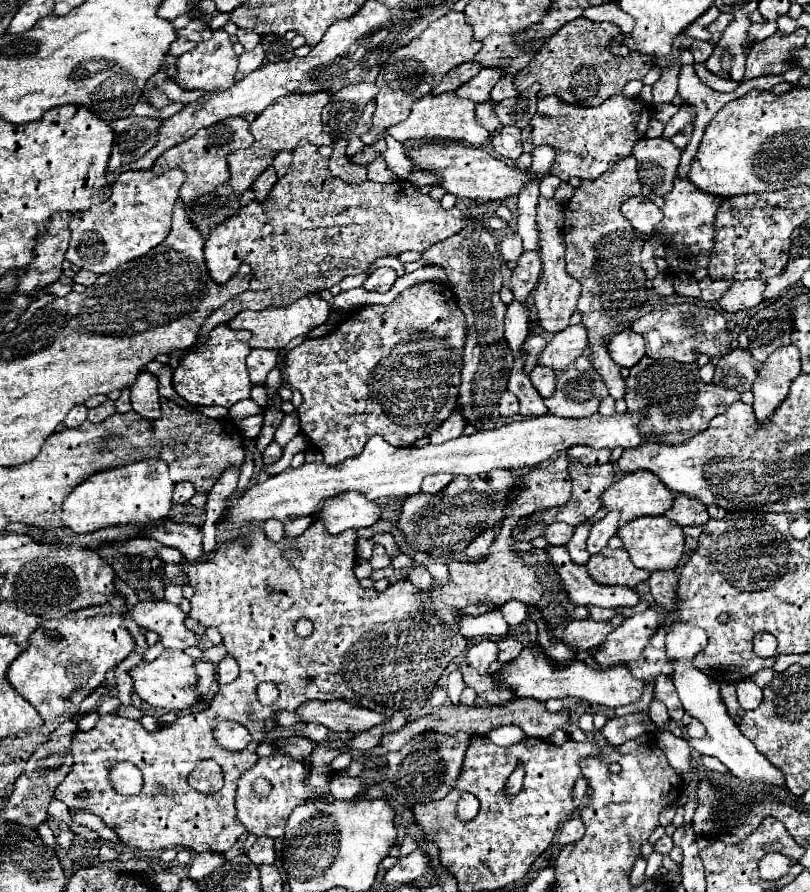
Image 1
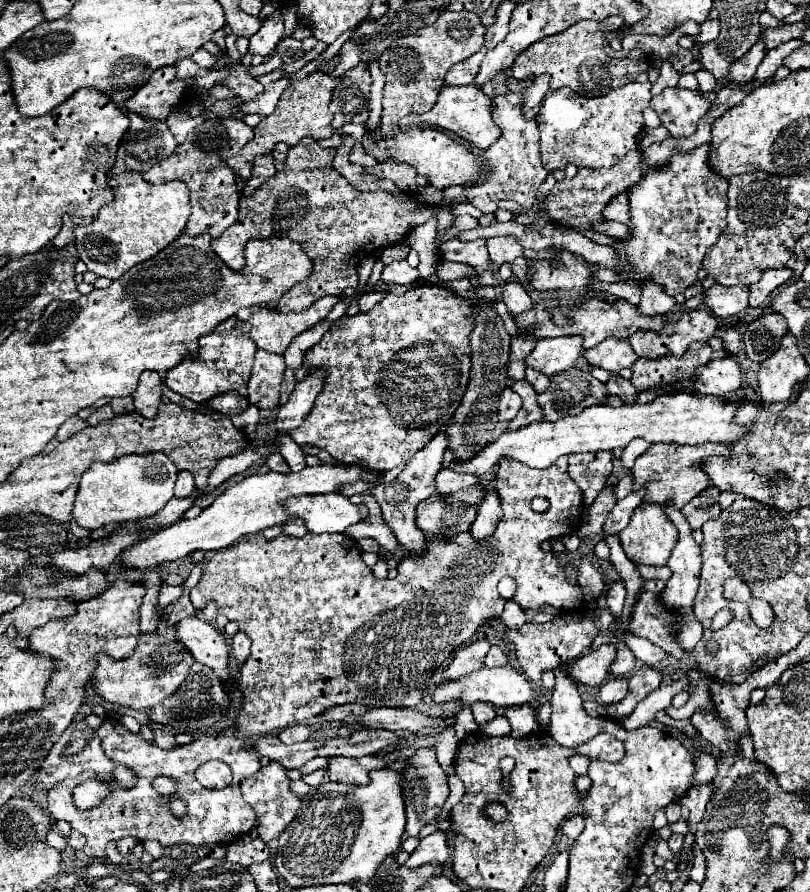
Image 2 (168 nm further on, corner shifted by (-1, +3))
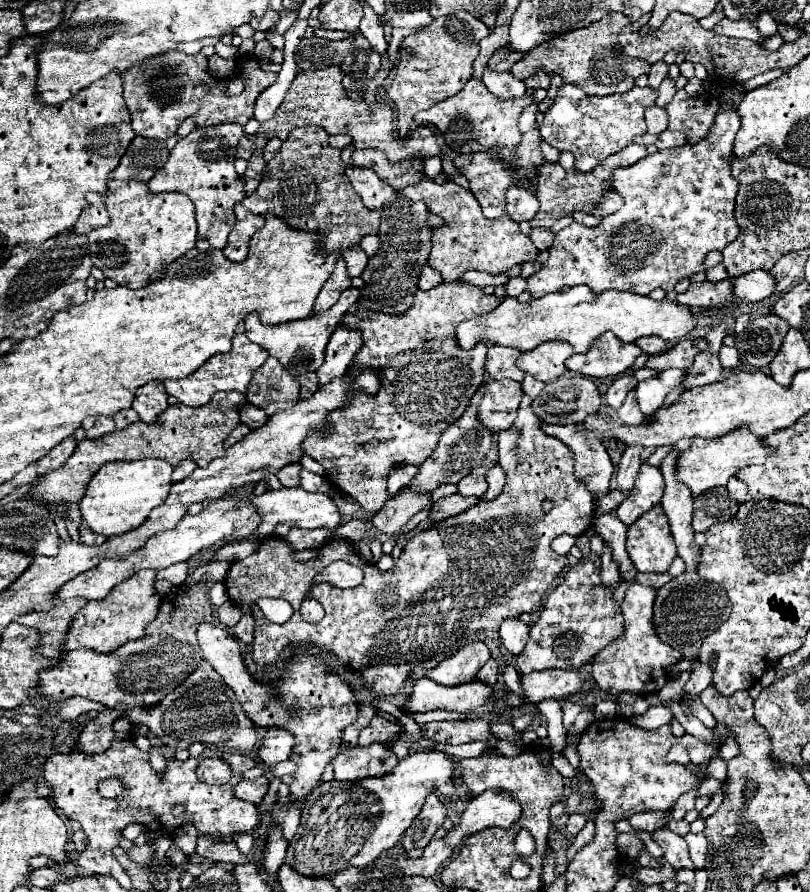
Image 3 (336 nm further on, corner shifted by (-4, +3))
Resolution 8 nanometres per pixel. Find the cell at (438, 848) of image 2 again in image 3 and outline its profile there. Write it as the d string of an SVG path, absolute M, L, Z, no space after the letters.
M489 788L483 794L471 798L461 816L461 822L449 830L445 842L457 846L465 836L485 828L509 828L519 820L519 802L503 788Z

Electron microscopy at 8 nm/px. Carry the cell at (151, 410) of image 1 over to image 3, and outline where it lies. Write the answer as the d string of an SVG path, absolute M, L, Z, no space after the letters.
M149 382L149 386L141 386L133 400L133 410L147 424L155 424L157 416L167 408L167 394L163 382Z

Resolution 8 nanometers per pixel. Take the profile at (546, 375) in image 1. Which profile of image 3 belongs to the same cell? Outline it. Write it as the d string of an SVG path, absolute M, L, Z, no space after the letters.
M525 374L525 380L523 380L523 392L529 396L529 398L537 398L539 394L541 394L541 390L543 390L543 382L539 382L539 380L535 380L531 374Z

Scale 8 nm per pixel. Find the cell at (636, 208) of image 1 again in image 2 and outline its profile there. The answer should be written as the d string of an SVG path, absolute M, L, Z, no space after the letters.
M624 192L624 194L614 196L602 214L604 214L606 220L616 220L616 222L622 222L622 224L630 224L630 200L628 200L628 194Z

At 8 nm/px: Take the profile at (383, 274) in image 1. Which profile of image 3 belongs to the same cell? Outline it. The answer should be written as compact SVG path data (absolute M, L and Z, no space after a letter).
M429 264L423 266L423 272L421 272L421 278L419 278L419 288L421 290L431 290L435 286L439 286L443 282L441 274L437 270L433 270Z

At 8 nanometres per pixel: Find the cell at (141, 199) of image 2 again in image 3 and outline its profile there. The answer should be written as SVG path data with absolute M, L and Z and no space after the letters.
M111 180L103 198L111 224L89 232L89 256L93 264L117 284L133 290L145 288L153 280L163 278L171 262L195 248L195 210L185 194L149 194L145 182Z

